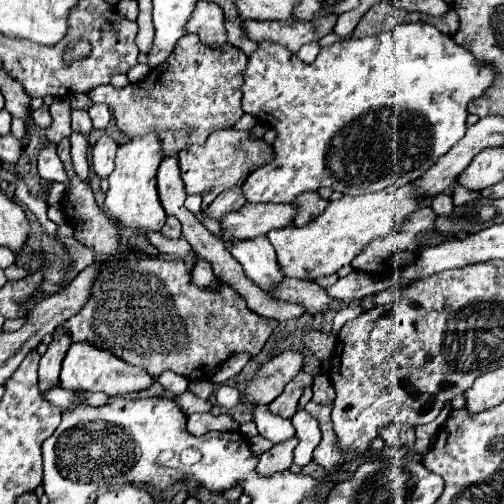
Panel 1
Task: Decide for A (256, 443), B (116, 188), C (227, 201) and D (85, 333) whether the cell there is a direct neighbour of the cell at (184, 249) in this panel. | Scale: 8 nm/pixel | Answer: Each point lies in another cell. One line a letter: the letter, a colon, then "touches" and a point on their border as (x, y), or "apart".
A: apart
B: touches (152, 230)
C: apart
D: touches (177, 258)

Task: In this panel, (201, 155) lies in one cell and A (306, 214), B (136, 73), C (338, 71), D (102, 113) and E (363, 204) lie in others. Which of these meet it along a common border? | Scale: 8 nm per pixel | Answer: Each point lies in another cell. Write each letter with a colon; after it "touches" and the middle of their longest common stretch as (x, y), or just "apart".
A: apart
B: apart
C: touches (262, 165)
D: apart
E: apart

